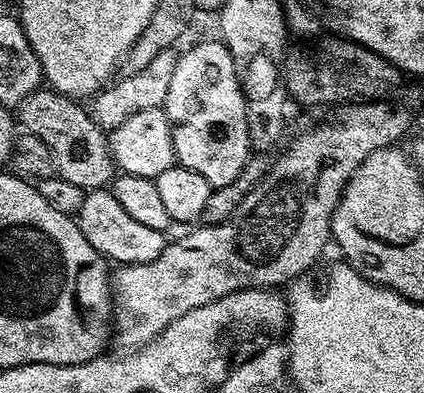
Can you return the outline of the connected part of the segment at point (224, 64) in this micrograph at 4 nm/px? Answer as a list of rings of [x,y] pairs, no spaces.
[[[201,41],[195,47],[190,47],[188,51],[179,55],[177,69],[173,69],[173,81],[175,120],[171,122],[171,132],[178,166],[193,169],[193,173],[201,173],[201,177],[205,177],[205,181],[209,181],[213,189],[229,185],[243,172],[244,165],[253,154],[249,141],[249,121],[245,117],[245,97],[237,81],[229,49],[222,41]]]

